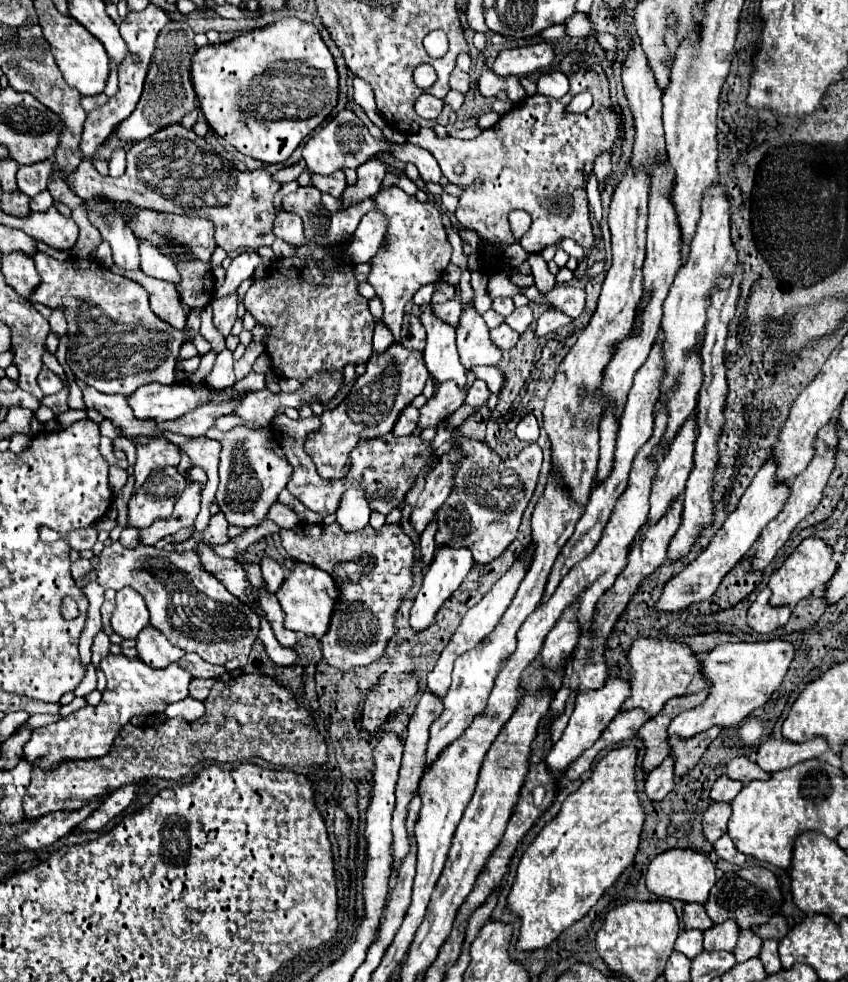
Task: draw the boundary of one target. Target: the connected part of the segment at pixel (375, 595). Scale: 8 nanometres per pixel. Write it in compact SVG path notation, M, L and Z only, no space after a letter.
M300 522L292 530L282 530L280 540L290 558L294 558L296 562L312 564L312 566L332 574L336 586L340 586L340 606L336 606L332 626L330 626L328 634L322 638L324 660L338 670L368 666L374 660L378 660L386 648L386 642L394 636L394 616L398 612L398 606L402 604L402 596L412 588L410 568L414 564L414 546L412 546L412 540L400 528L400 524L382 526L378 530L366 526L364 530L348 534L344 530L338 530L336 522L330 526Z

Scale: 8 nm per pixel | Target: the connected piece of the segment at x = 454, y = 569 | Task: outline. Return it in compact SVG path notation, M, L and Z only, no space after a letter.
M444 548L444 550L436 550L436 556L428 568L428 572L424 574L424 582L422 588L414 600L414 606L410 610L410 626L416 632L422 632L426 628L430 628L434 624L434 616L436 612L442 608L442 604L460 588L460 584L464 582L466 574L472 568L472 554L468 554L468 550L452 550L452 548Z

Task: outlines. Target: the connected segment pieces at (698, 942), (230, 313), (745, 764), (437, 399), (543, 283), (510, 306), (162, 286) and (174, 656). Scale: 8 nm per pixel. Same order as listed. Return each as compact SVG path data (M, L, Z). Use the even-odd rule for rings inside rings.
M682 930L676 944L676 952L682 952L686 958L696 958L702 952L702 932L700 930Z
M232 292L230 296L224 296L224 298L218 298L212 302L212 308L214 308L214 324L216 328L228 336L234 322L236 322L236 308L238 308L238 294Z
M734 758L728 762L728 772L726 776L728 778L734 778L734 780L740 780L742 784L748 784L752 780L770 780L770 774L760 770L760 766L756 766L754 762L750 762L748 758Z
M468 372L468 382L464 388L460 388L456 382L444 382L440 388L438 388L438 394L432 396L426 406L420 408L420 426L422 428L428 428L428 426L438 426L440 418L444 418L444 414L452 414L456 412L464 400L466 400L466 394L470 390L470 386L474 384L476 376L472 372Z
M532 254L530 258L528 258L528 264L532 266L532 276L534 276L534 280L536 280L536 288L538 288L542 294L550 292L550 290L554 288L556 280L554 280L554 274L548 270L546 260L544 260L540 254Z
M494 298L494 304L492 304L492 310L494 312L498 312L502 318L506 318L506 316L510 316L512 312L514 312L514 302L512 302L512 298Z
M115 264L110 270L125 278L138 282L140 286L144 286L148 290L148 294L150 294L150 308L156 310L156 316L160 316L172 328L184 330L184 326L186 326L186 312L180 306L180 298L178 298L178 292L176 292L176 288L174 288L172 282L144 276L140 270L138 272L121 270Z
M146 626L140 632L136 650L138 650L140 660L144 664L148 664L150 668L166 668L166 666L170 666L172 662L178 662L184 656L184 650L170 644L168 638L164 638L164 634L160 634L152 626Z

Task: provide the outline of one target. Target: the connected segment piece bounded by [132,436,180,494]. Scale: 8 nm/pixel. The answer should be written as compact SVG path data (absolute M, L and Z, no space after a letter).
M138 438L136 440L136 448L138 448L138 460L134 466L134 490L132 494L136 494L136 490L146 482L148 474L154 468L166 468L166 466L176 466L176 462L180 462L180 452L178 446L170 444L166 438Z

